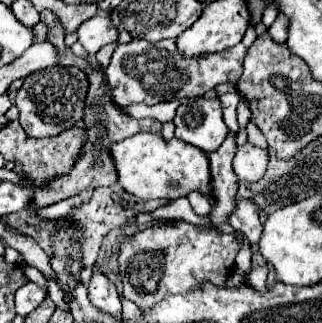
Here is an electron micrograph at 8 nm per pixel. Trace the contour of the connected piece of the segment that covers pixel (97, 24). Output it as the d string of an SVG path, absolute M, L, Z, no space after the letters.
M94 16L78 28L78 42L90 56L94 56L102 46L112 44L116 38L116 28L108 16Z

